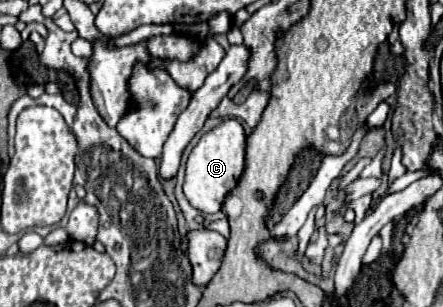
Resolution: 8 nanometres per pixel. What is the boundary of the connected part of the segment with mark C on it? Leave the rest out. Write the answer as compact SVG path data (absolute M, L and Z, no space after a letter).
M224 119L210 133L202 135L202 139L188 157L186 181L184 181L184 195L194 209L198 209L204 215L220 211L224 197L228 195L228 191L236 187L244 171L244 149L246 149L246 135L236 119Z

